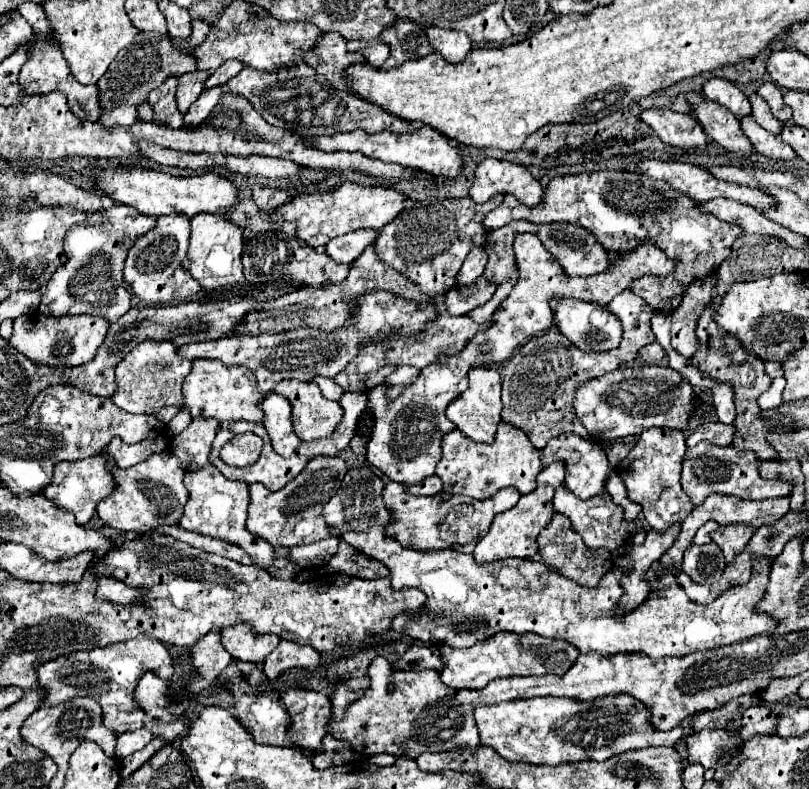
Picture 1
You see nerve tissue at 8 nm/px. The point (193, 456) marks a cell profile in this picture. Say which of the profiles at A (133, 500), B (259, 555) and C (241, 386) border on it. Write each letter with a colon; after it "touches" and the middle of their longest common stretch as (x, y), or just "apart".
A: touches (179, 460)
B: touches (196, 469)
C: touches (207, 417)

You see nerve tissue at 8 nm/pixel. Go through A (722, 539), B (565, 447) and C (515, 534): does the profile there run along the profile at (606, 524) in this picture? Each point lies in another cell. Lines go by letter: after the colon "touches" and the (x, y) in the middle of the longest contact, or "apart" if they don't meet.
A: apart
B: touches (580, 497)
C: touches (553, 496)

